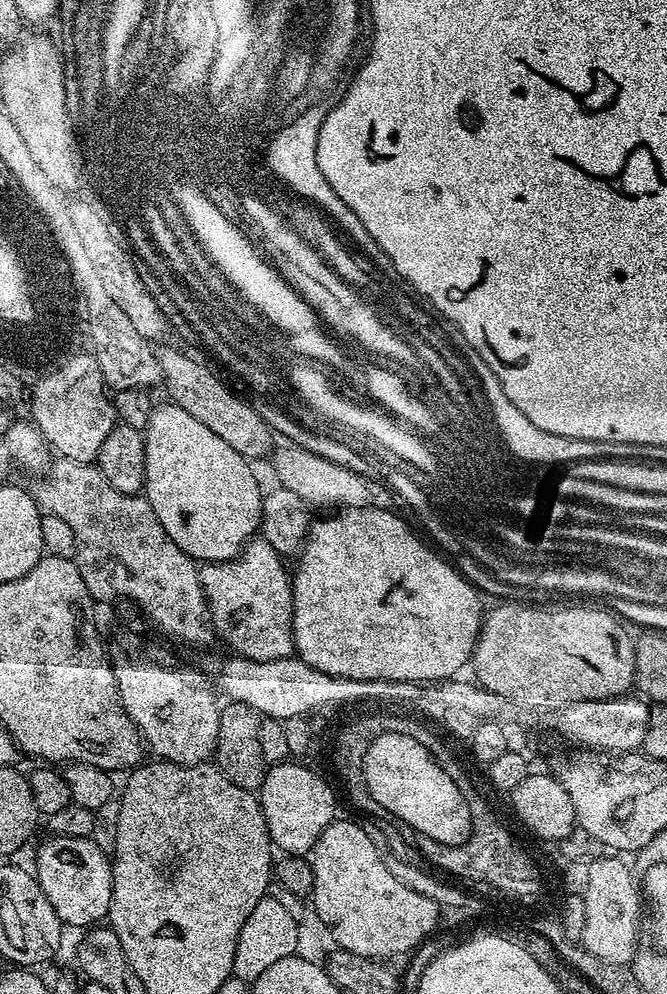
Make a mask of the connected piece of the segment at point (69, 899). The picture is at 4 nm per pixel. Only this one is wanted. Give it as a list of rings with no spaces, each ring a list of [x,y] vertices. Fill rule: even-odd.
[[[49,835],[36,852],[34,875],[42,886],[42,894],[50,898],[54,914],[69,929],[87,930],[99,925],[110,910],[112,897],[112,861],[109,853],[98,850],[91,838]]]

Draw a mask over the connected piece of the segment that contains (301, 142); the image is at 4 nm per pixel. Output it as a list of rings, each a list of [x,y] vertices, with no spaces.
[[[309,116],[303,123],[297,125],[294,134],[283,130],[283,135],[279,136],[275,142],[275,147],[272,147],[271,167],[268,172],[273,177],[277,176],[290,191],[297,192],[301,196],[299,198],[301,201],[311,202],[315,205],[337,229],[359,229],[360,223],[354,210],[350,210],[350,206],[346,206],[336,197],[334,190],[326,182],[326,178],[322,178],[322,170],[318,170],[318,158],[315,156],[315,152],[320,133],[320,122],[319,116]]]

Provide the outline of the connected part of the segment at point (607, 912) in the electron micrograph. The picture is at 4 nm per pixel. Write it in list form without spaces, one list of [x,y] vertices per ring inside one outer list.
[[[615,858],[611,863],[598,863],[592,868],[588,891],[588,948],[600,953],[605,960],[625,960],[628,965],[638,951],[636,939],[640,936],[640,912],[642,916],[642,888],[632,877],[632,872]]]

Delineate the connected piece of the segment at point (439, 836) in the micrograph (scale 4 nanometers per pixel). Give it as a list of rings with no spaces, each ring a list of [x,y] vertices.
[[[393,732],[374,738],[374,742],[370,744],[370,750],[366,750],[364,781],[374,798],[377,809],[385,808],[389,812],[387,814],[389,817],[406,822],[412,827],[413,833],[434,838],[435,842],[445,843],[446,846],[462,846],[466,843],[472,826],[470,806],[466,806],[466,798],[462,798],[462,790],[454,786],[450,774],[442,770],[437,757],[431,756],[426,746],[414,742],[414,738]]]

